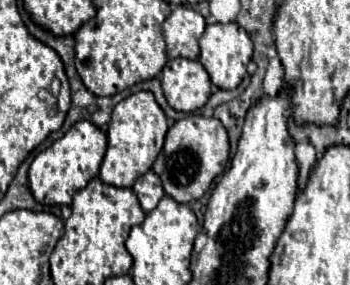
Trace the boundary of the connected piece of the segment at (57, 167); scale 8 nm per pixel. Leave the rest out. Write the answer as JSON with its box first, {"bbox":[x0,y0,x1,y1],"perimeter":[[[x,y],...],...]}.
{"bbox":[29,120,107,206],"perimeter":[[[89,120],[75,122],[59,140],[55,140],[49,148],[39,152],[31,162],[29,186],[35,200],[47,206],[71,204],[73,194],[85,188],[87,182],[99,174],[105,148],[107,148],[107,136],[101,128],[97,128]]]}

